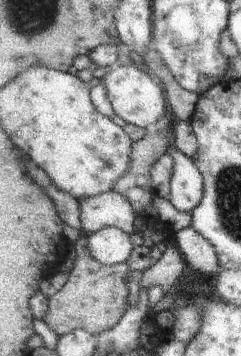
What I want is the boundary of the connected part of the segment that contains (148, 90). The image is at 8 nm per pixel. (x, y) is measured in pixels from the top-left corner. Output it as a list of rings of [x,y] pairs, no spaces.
[[[119,65],[109,71],[101,80],[107,87],[107,94],[115,114],[129,124],[151,130],[167,112],[168,102],[164,90],[159,88],[160,85],[153,80],[153,77],[150,78],[135,66]]]

